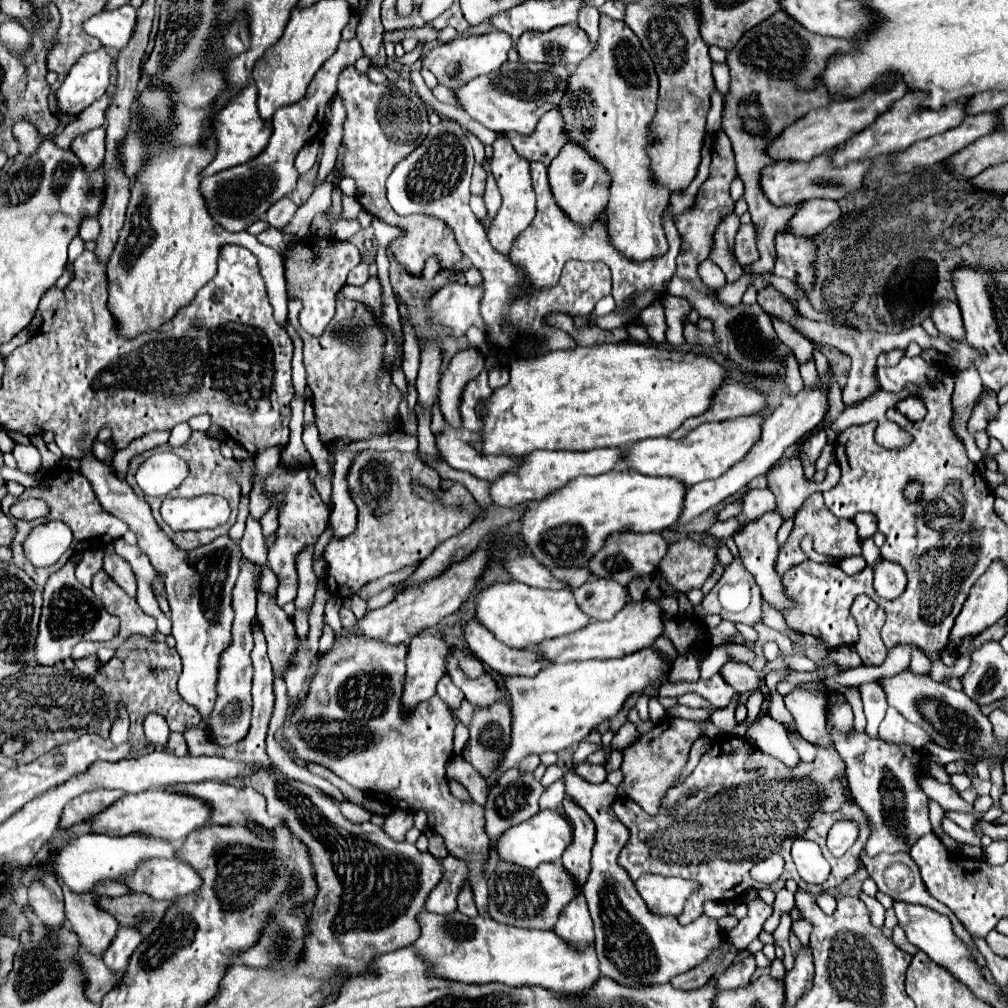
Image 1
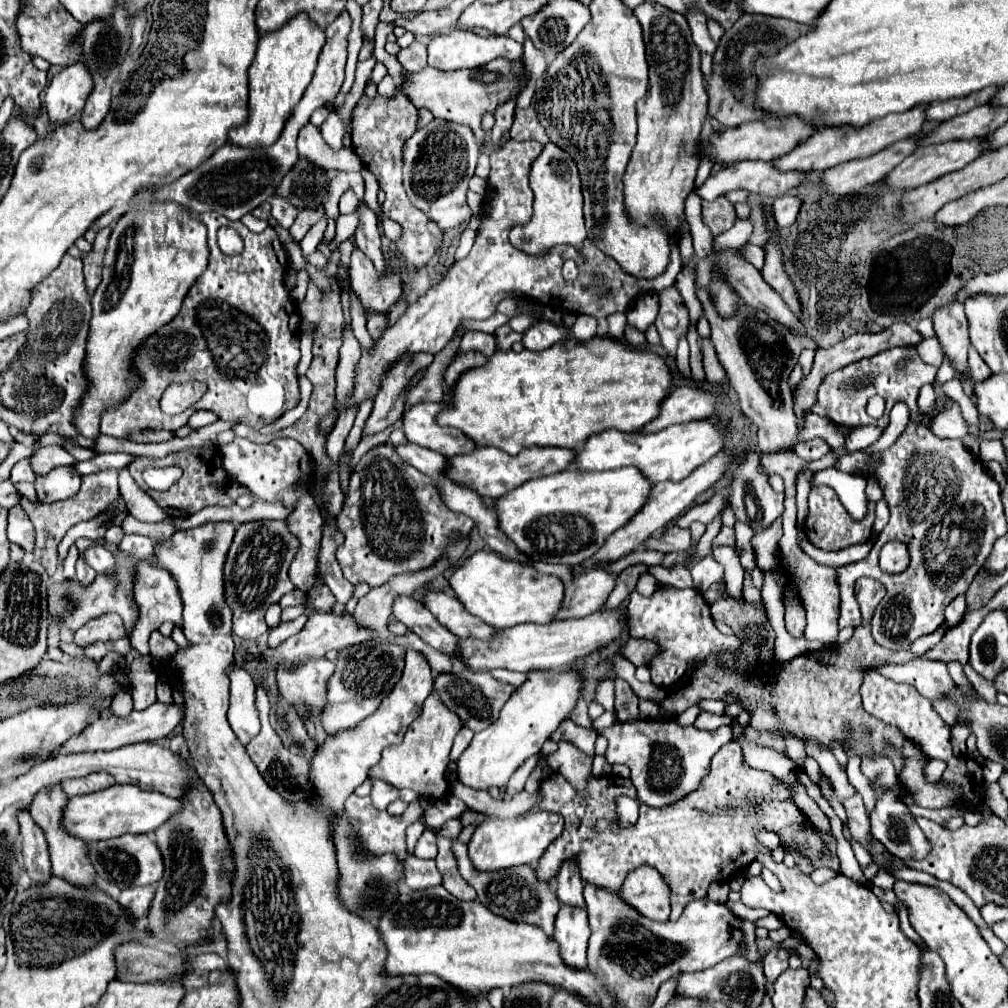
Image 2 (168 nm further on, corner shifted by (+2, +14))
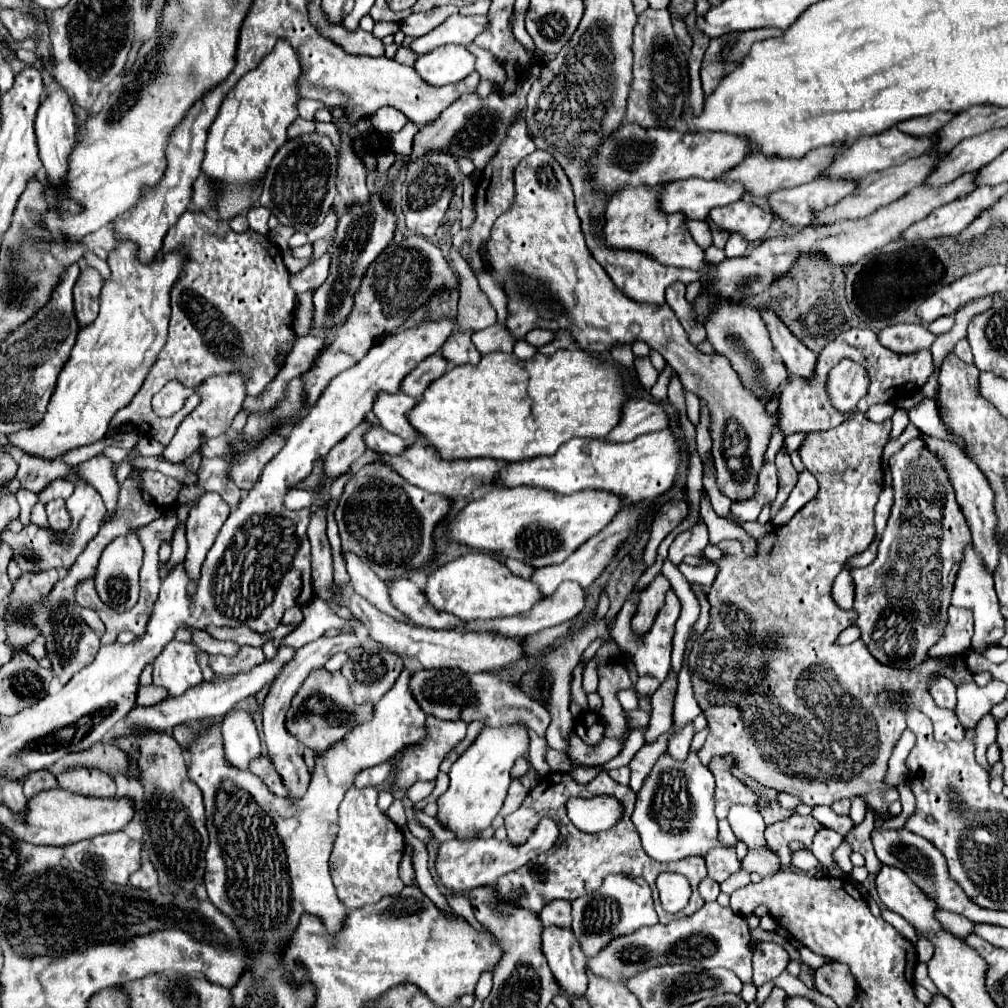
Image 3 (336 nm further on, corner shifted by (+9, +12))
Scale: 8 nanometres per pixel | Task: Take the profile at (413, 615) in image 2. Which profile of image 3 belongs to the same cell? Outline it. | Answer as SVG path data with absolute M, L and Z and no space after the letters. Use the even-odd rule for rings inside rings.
M343 552L345 568L351 578L351 586L357 594L361 594L365 600L369 600L375 608L381 608L381 612L393 616L395 620L405 620L401 612L397 612L389 600L389 592L385 592L385 582L377 578L377 574L353 552Z

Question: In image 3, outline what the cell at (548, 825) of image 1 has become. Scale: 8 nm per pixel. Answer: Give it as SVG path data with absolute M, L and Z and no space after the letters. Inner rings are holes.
M545 818L537 826L535 834L527 840L527 844L523 844L519 848L513 848L507 840L495 840L495 838L489 838L489 840L477 838L477 840L469 840L469 844L461 844L461 840L447 840L439 846L439 852L437 852L437 860L435 860L437 878L453 894L463 894L463 892L469 892L479 886L489 886L489 884L493 884L493 880L503 876L505 872L517 870L523 864L527 864L533 856L549 850L553 846L553 842L557 840L557 836L559 836L557 824L549 818Z

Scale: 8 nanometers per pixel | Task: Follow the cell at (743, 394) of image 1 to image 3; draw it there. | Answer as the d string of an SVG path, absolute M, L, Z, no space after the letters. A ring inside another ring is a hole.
M629 400L623 406L619 424L603 438L603 442L629 442L641 434L659 432L667 428L667 416L661 404L649 400Z

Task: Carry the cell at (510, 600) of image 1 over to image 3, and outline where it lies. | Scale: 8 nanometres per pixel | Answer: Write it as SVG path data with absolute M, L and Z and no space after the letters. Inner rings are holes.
M469 552L433 570L427 576L423 594L431 606L461 620L491 620L515 616L527 612L537 600L541 600L539 588L531 580L523 580L511 574L499 560L481 552Z

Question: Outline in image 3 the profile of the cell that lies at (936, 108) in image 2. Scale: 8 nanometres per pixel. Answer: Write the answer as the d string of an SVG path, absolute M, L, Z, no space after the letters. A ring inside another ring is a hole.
M935 112L933 116L921 116L917 120L905 120L901 122L897 128L909 136L933 136L935 132L939 132L949 120L953 118L951 112Z

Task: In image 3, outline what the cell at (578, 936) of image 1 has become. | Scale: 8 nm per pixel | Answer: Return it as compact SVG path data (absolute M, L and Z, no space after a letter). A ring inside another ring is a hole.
M545 928L543 930L543 954L557 986L569 996L583 996L587 990L585 980L585 954L577 948L577 940L571 930Z

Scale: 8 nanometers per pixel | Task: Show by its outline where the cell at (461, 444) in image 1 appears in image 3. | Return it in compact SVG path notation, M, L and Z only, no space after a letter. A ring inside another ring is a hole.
M379 392L373 402L373 414L379 418L383 428L401 436L403 440L419 440L421 436L417 436L417 432L413 432L413 428L409 428L409 422L405 420L405 412L413 408L413 404L417 404L417 400L403 392Z

